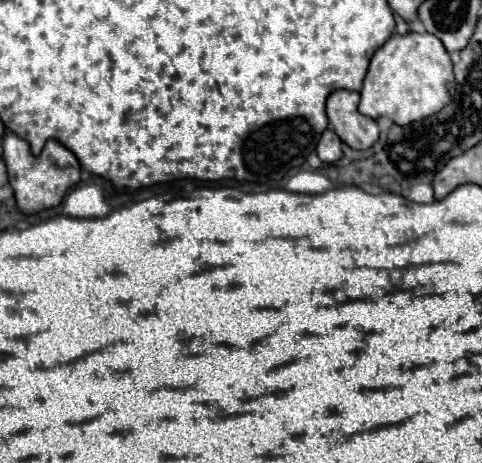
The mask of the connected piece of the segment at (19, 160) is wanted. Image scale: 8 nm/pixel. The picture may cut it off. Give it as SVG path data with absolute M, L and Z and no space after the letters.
M16 134L4 136L2 148L4 148L2 160L8 170L8 184L14 190L18 210L26 216L58 206L66 196L68 188L72 188L80 180L80 164L76 156L56 140L48 140L40 156L32 156L28 144Z

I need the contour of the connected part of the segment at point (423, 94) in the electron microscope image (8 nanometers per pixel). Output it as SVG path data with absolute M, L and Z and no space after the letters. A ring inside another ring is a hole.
M392 34L372 56L358 110L364 116L388 116L394 124L406 126L440 112L450 102L448 84L454 82L452 62L444 44L434 34Z

